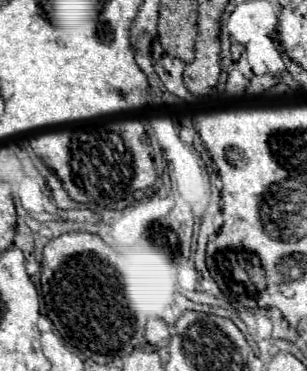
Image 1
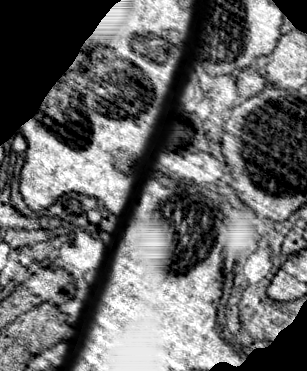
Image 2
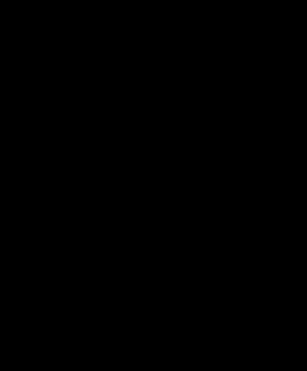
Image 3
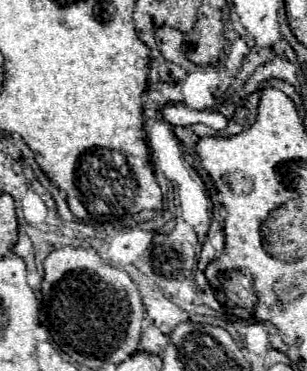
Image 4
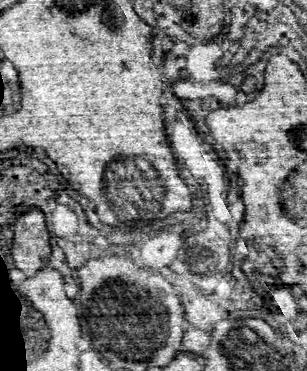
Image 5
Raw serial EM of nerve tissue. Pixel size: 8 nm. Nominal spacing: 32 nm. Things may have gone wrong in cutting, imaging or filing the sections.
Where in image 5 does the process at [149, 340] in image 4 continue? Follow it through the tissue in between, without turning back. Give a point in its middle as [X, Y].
[196, 341]

